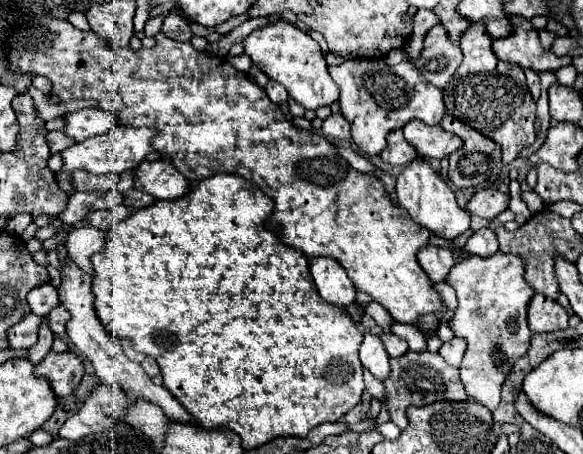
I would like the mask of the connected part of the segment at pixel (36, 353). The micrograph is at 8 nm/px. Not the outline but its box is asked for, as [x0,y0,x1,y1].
[28,319,54,365]

